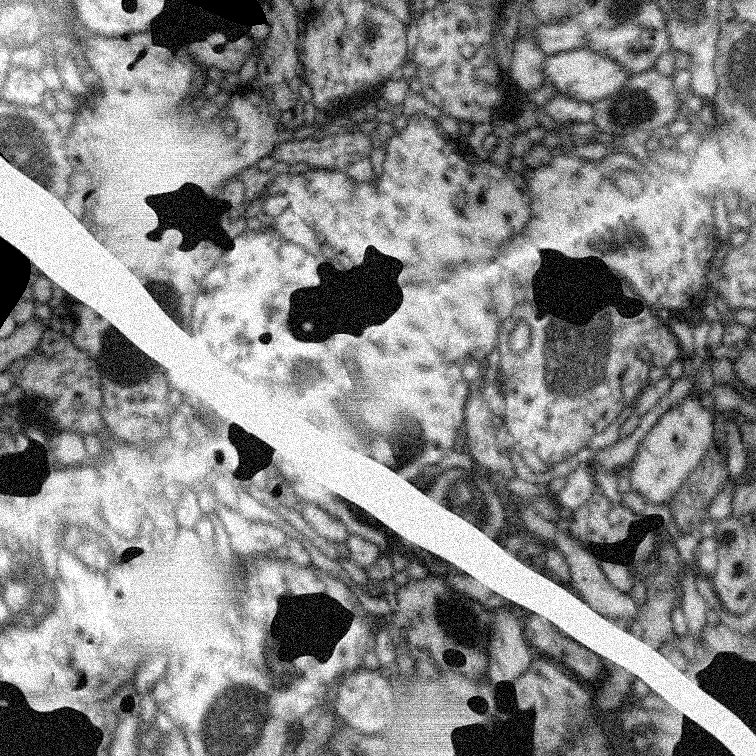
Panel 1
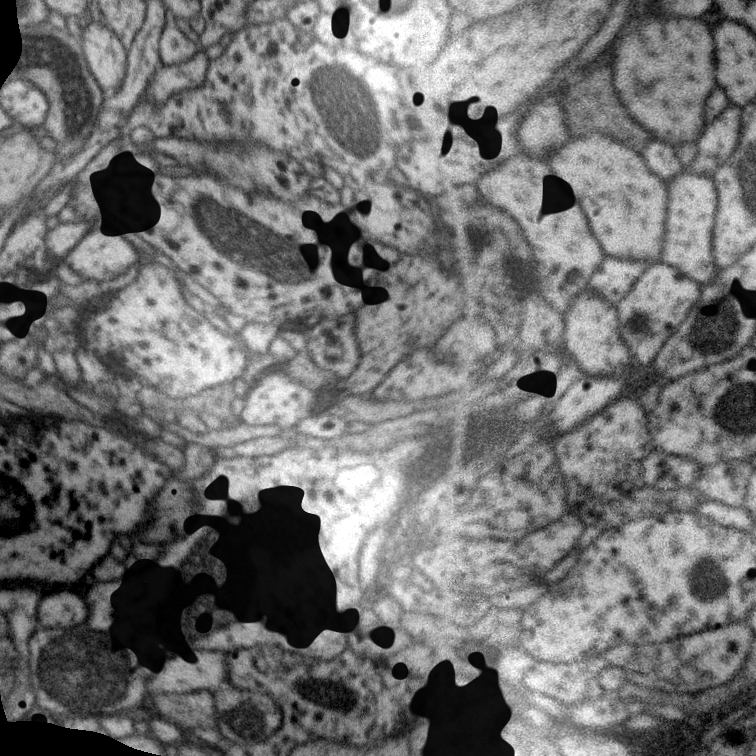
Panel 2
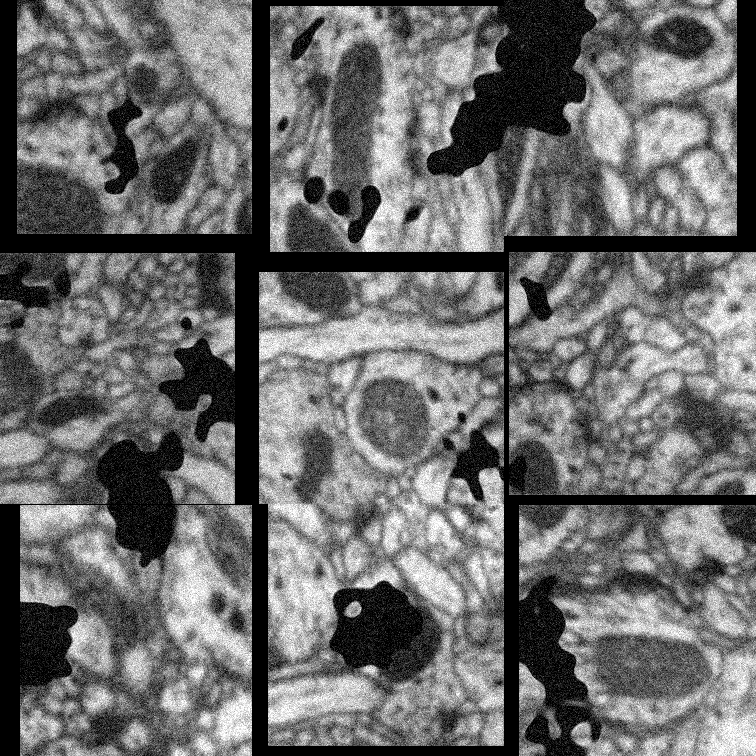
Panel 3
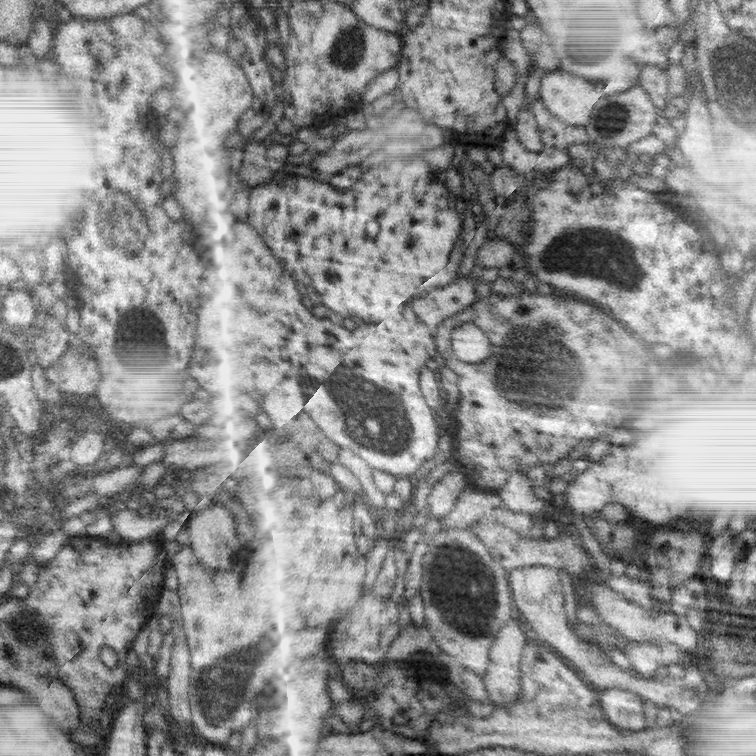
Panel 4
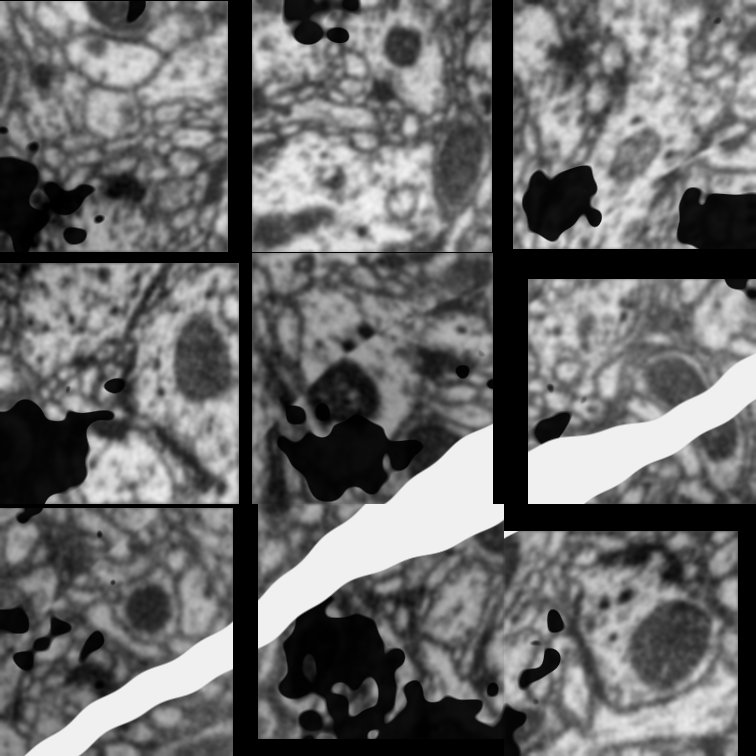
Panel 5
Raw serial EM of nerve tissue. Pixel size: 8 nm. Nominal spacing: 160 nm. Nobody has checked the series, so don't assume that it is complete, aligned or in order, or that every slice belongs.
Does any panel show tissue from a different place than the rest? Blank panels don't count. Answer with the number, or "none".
2

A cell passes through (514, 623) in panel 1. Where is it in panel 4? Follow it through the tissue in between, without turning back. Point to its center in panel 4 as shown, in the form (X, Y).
(503, 680)

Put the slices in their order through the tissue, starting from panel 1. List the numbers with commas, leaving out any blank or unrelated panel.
1, 4, 5, 3

